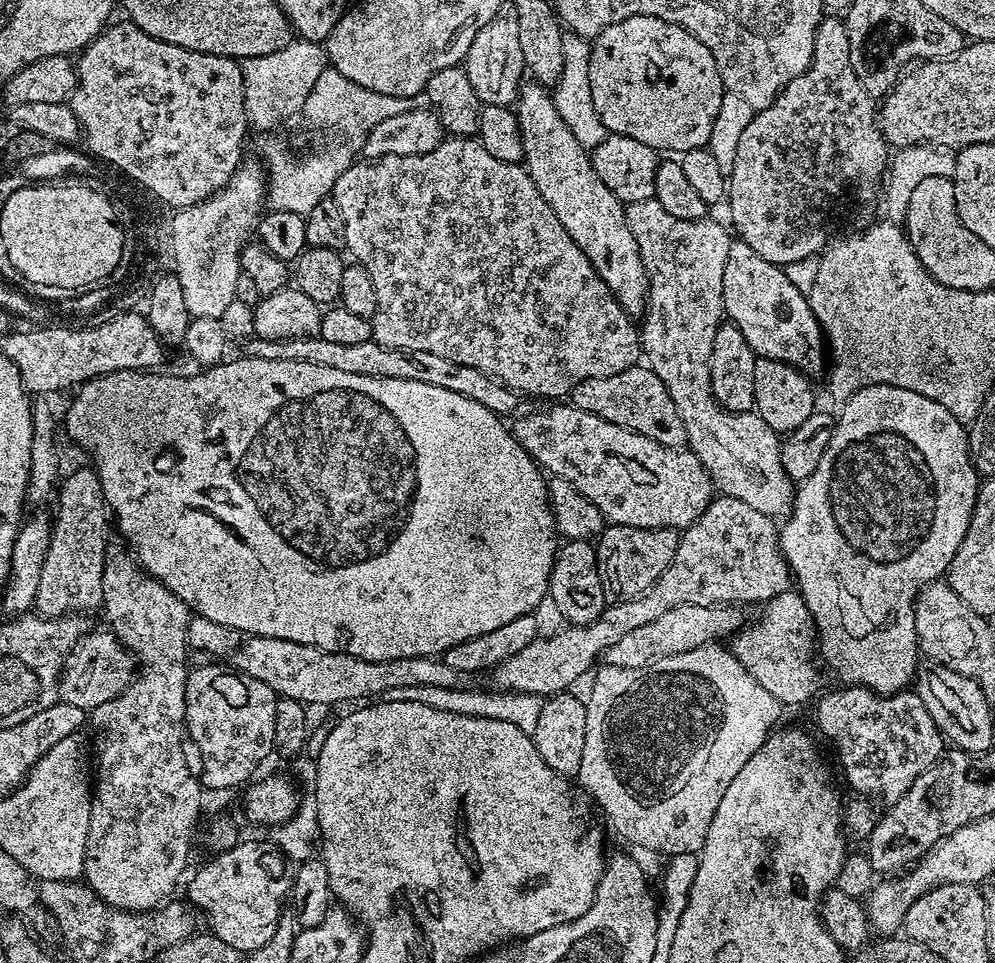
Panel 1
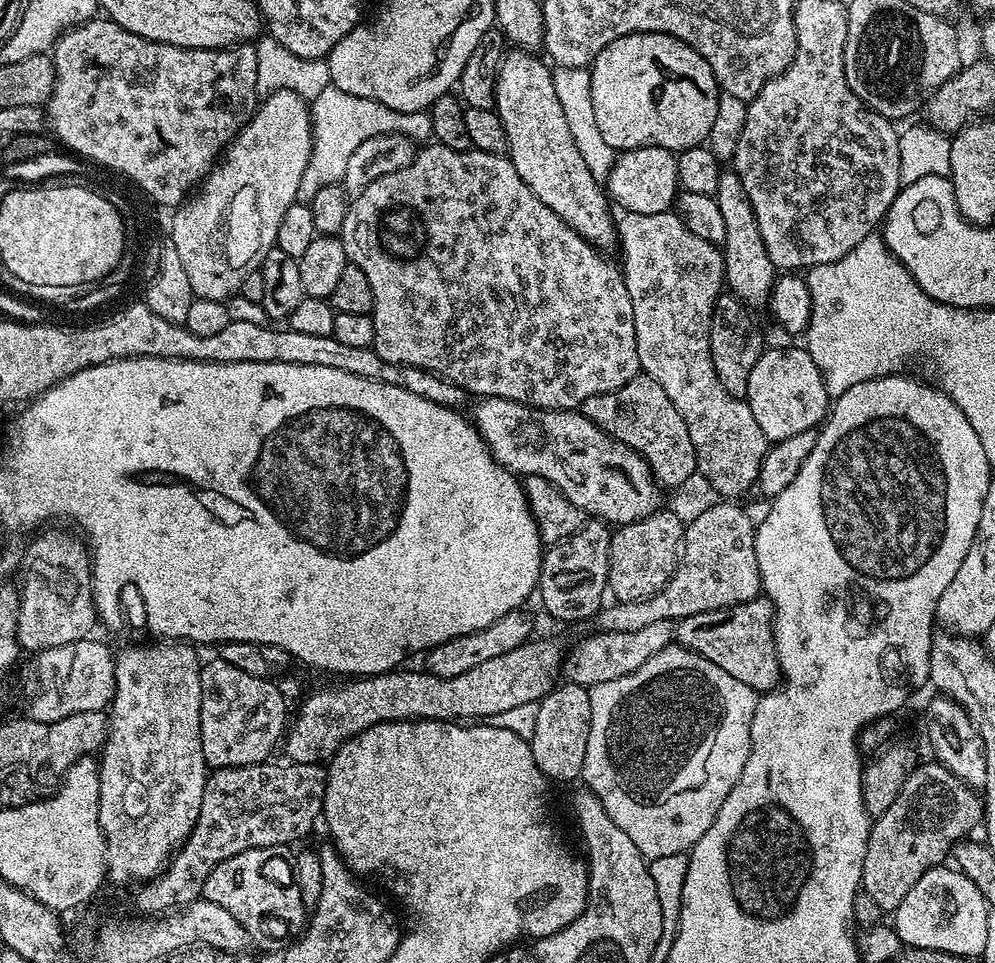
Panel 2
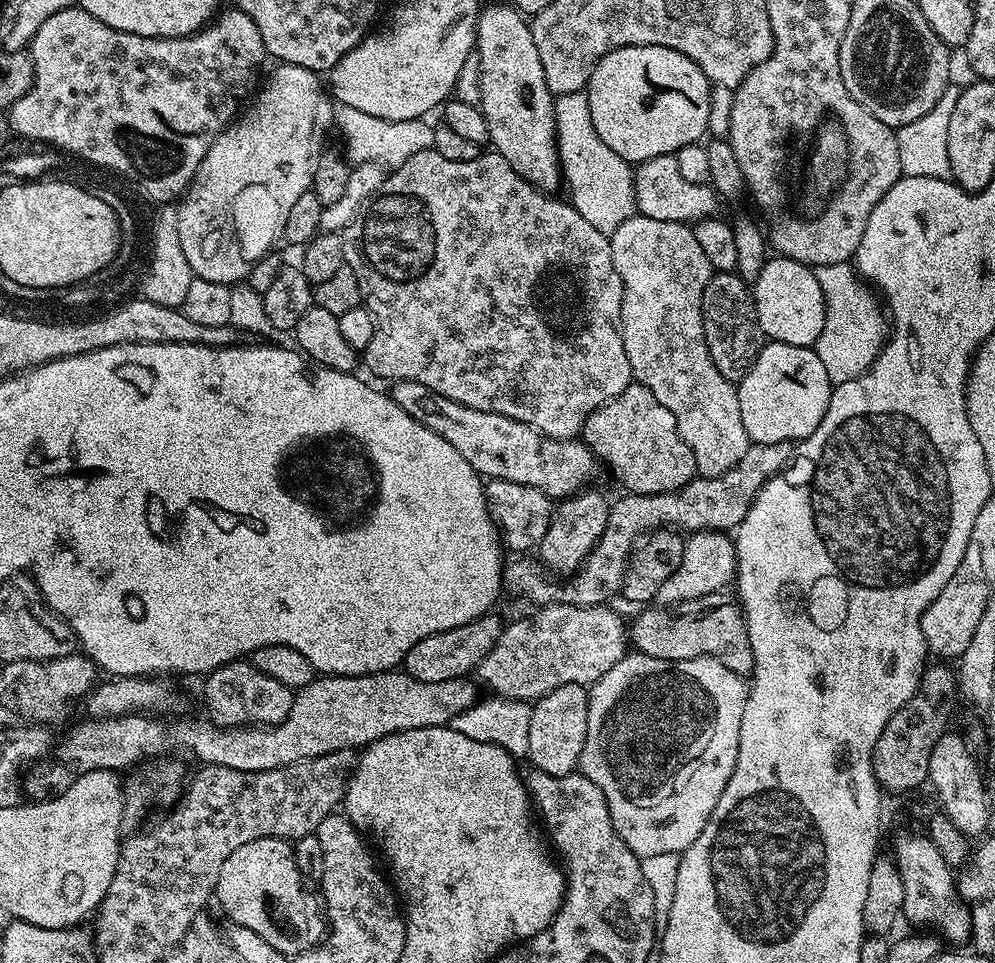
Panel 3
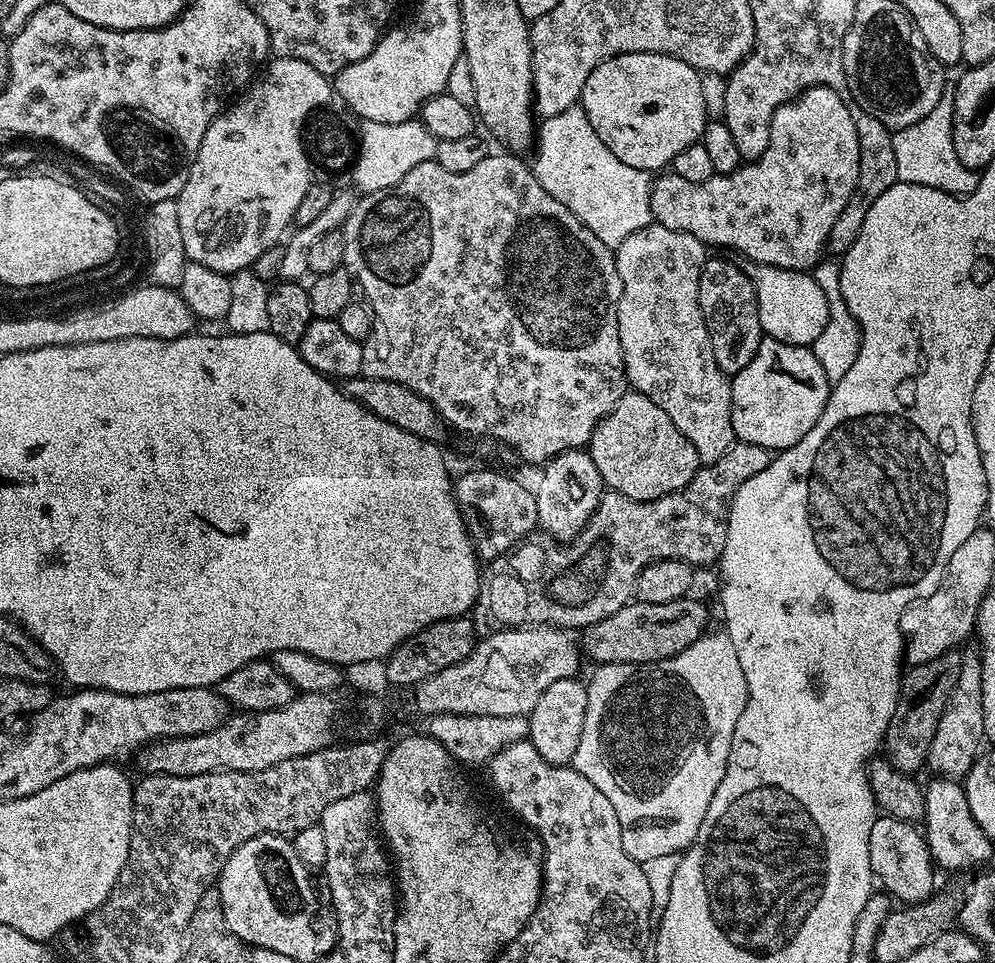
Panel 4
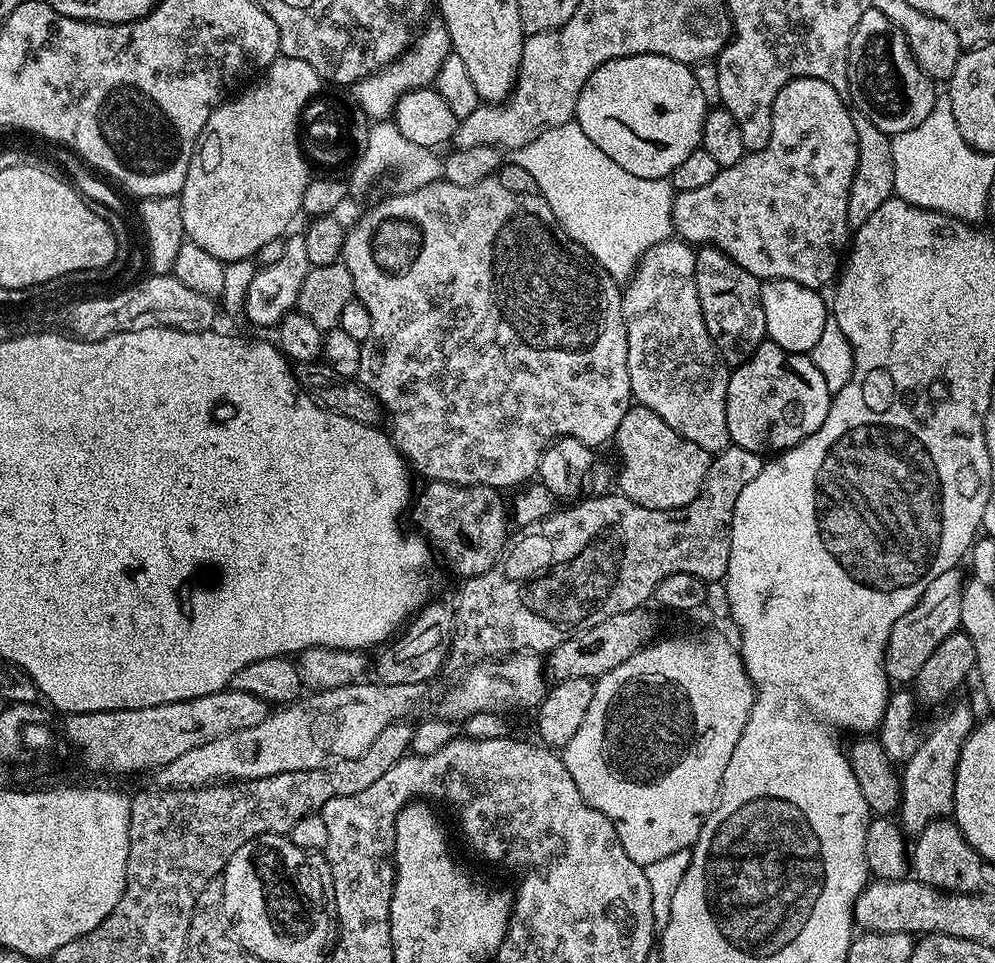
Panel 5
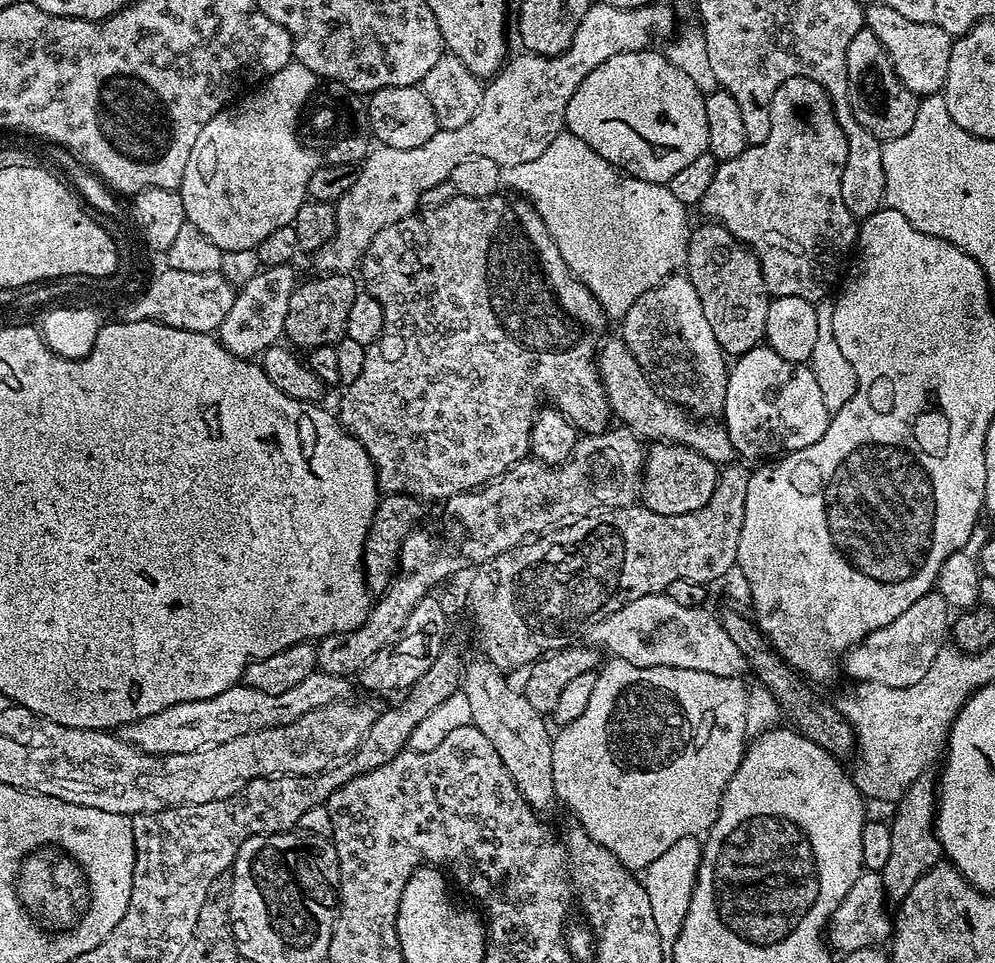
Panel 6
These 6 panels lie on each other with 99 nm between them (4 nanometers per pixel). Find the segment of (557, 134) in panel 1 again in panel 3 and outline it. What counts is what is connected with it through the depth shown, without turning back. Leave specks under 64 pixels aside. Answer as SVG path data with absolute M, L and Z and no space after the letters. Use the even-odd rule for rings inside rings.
M511 3L481 7L476 23L474 54L480 60L482 98L480 113L486 118L491 147L526 182L549 194L562 188L560 151L556 148L556 106L546 86L542 58L534 47L529 21Z

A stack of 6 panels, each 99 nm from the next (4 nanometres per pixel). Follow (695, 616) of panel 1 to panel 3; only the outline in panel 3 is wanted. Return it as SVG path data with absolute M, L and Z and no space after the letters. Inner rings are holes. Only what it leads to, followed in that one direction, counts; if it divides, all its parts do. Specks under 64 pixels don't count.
M553 602L536 610L529 620L509 623L494 650L476 667L474 676L497 697L535 702L558 686L595 684L629 648L629 625L612 606L575 608L573 604Z

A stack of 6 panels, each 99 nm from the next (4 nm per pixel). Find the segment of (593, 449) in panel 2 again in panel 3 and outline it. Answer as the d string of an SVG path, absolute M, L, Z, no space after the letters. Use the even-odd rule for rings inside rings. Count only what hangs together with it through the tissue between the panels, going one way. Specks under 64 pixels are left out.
M395 381L391 385L390 395L402 410L406 410L406 414L410 414L410 418L446 438L446 442L450 442L450 446L454 446L482 478L529 484L545 492L549 498L567 498L591 485L588 483L598 469L596 456L583 439L552 440L514 418L474 410L450 398L442 398L442 394L418 382Z

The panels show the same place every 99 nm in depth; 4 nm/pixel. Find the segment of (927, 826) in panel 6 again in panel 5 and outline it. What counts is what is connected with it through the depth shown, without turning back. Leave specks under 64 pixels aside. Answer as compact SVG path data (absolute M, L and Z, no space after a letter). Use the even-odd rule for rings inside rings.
M960 704L952 708L940 720L940 725L932 733L925 735L919 747L912 757L903 761L900 777L900 805L898 809L898 823L905 833L919 834L927 824L939 820L945 814L953 811L952 799L954 798L954 786L956 785L956 771L962 754L962 746L966 746L966 738L978 723L978 716L972 713L968 704Z

